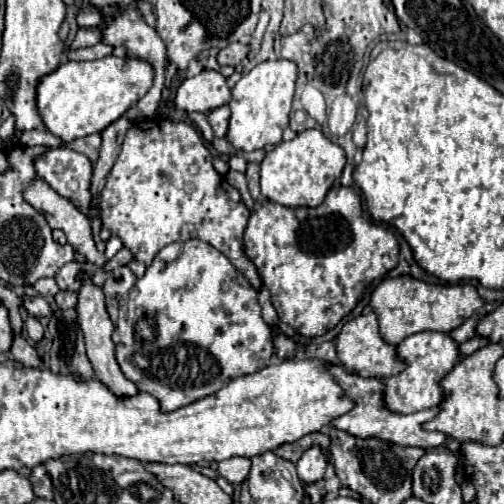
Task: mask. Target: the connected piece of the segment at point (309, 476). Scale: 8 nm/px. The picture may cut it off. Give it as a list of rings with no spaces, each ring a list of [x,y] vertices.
[[[312,446],[310,450],[306,450],[302,454],[302,458],[296,462],[296,472],[298,472],[298,478],[304,482],[304,484],[312,484],[312,482],[318,482],[324,478],[324,470],[326,470],[326,454],[322,452],[322,448],[318,446]]]

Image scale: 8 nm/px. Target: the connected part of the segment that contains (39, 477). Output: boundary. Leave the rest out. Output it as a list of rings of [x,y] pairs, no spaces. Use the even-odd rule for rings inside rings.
[[[42,464],[32,468],[32,474],[30,474],[30,484],[32,484],[34,494],[36,494],[38,498],[52,500],[52,482],[50,482],[50,476],[48,476],[48,472],[46,472],[46,468],[44,468]]]

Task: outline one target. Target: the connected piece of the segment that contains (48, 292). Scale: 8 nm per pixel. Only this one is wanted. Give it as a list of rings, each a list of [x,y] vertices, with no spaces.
[[[40,278],[36,284],[34,284],[34,290],[40,294],[40,296],[56,296],[58,294],[58,284],[54,278]]]

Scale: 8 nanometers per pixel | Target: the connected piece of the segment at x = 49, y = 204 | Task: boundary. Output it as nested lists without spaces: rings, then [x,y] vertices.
[[[36,178],[36,180],[32,182],[32,186],[24,192],[24,196],[26,196],[26,200],[28,200],[38,212],[42,212],[42,214],[46,216],[50,228],[60,228],[60,230],[66,234],[66,238],[70,240],[72,248],[74,248],[80,256],[84,256],[84,258],[88,258],[90,262],[94,262],[99,268],[101,268],[123,247],[123,244],[118,237],[111,236],[106,242],[105,251],[103,253],[99,252],[96,248],[96,244],[94,244],[94,238],[92,238],[90,218],[88,218],[84,212],[80,212],[68,198],[58,196],[58,194],[56,194],[56,192],[42,180],[42,178]]]

